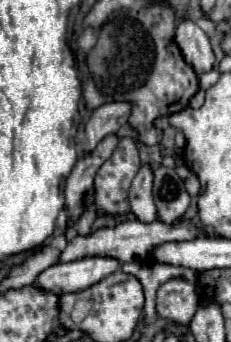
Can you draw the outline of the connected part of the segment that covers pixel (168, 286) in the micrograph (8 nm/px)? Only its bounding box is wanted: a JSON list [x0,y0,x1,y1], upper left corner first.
[156,278,198,324]

